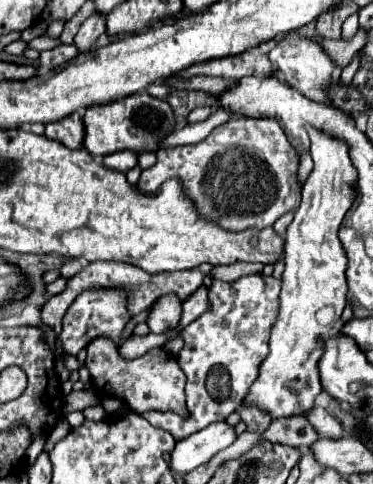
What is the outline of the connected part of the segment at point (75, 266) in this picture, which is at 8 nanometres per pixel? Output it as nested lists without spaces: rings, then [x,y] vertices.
[[[69,259],[69,261],[63,263],[63,267],[61,267],[59,271],[61,271],[61,277],[69,279],[69,277],[73,277],[75,273],[79,273],[81,269],[83,269],[83,267],[81,267],[81,263],[79,263],[77,259]]]

